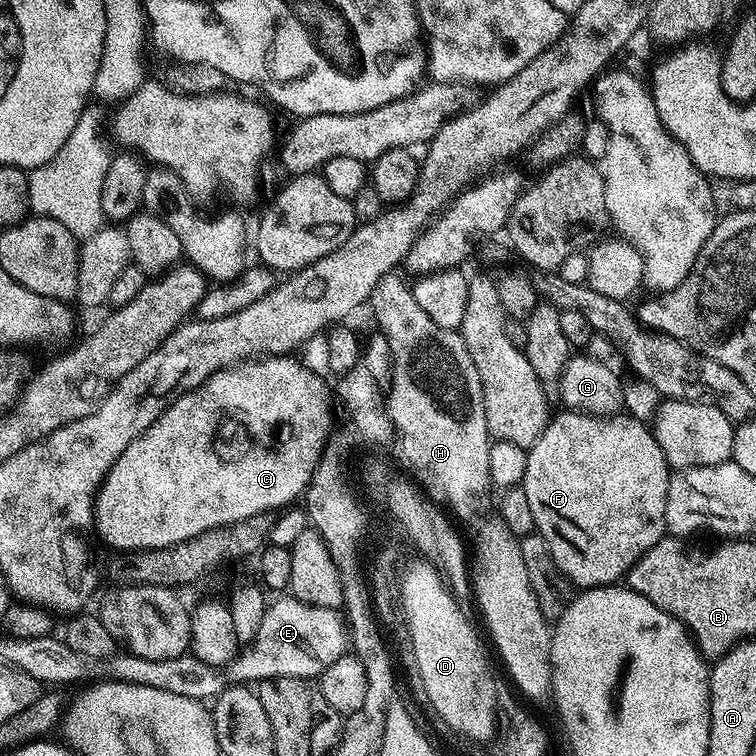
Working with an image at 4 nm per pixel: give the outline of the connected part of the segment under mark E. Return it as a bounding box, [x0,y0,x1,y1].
[226,594,350,686]

